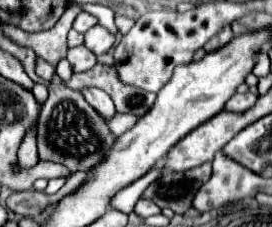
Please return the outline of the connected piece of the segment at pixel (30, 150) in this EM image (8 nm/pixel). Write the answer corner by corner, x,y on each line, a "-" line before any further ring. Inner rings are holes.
35,128
29,129
29,131
27,131
25,139
23,139
21,147
19,147
19,153
17,153
17,157
19,157
19,165
23,165
23,167
35,165
35,163
39,161
39,157
37,157
37,141

